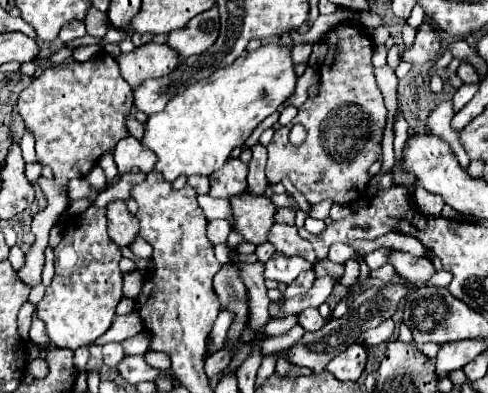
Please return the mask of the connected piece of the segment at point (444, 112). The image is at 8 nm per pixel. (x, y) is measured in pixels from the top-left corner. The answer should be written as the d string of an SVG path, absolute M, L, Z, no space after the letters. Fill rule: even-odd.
M452 101L440 103L440 105L428 115L428 131L434 131L436 135L442 135L442 139L448 139L448 143L450 143L450 147L454 147L454 153L458 155L462 167L468 167L468 165L470 165L470 157L468 157L466 149L464 149L462 143L460 143L460 131L452 129L452 125L450 125L452 117L454 117Z

